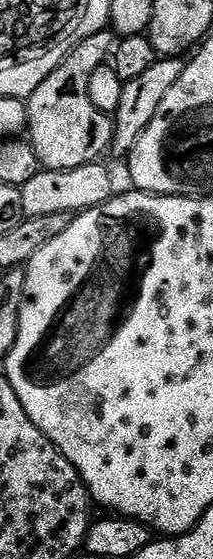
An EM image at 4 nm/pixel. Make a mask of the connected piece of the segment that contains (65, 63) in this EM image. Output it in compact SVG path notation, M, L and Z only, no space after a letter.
M109 31L83 39L28 97L27 140L45 169L83 167L101 159L105 149L107 153L110 148L113 142L113 121L91 103L87 83L91 83L94 71L106 64L114 40L114 34Z

